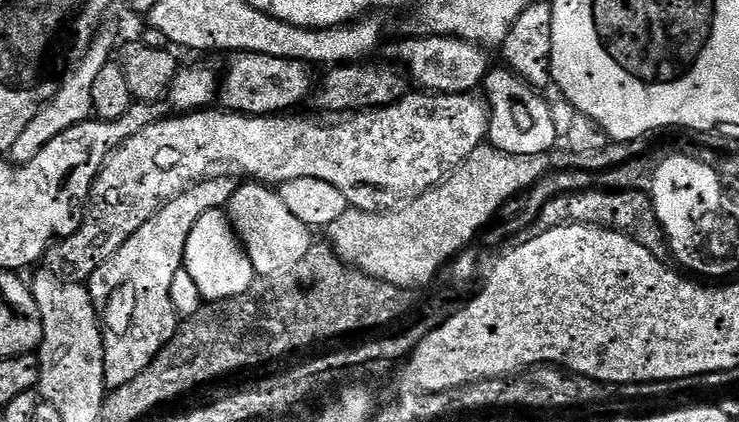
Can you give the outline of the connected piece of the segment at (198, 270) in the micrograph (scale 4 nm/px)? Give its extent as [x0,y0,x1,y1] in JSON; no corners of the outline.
[184,210,257,302]

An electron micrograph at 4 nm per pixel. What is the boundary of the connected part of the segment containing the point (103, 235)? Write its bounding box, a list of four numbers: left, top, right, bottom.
[47,90,490,282]

